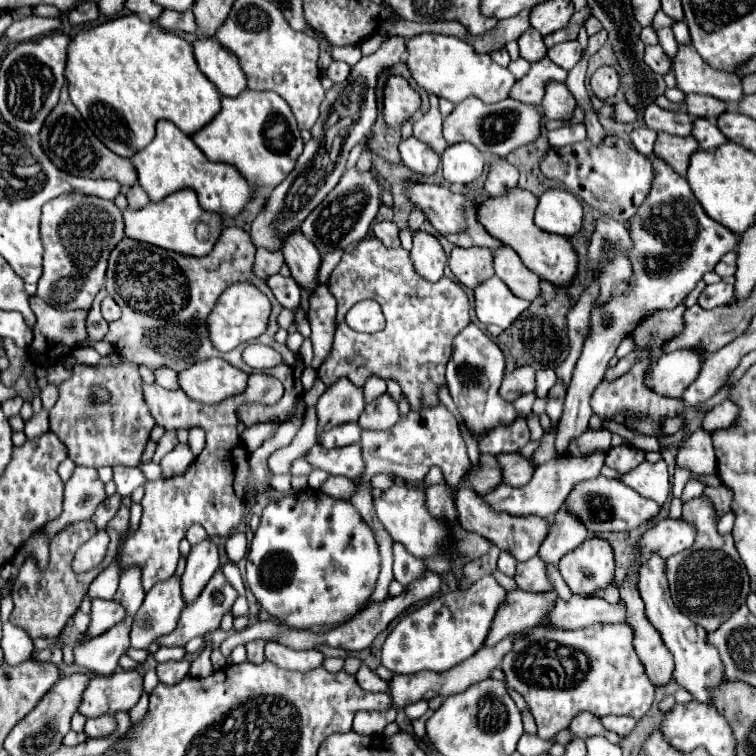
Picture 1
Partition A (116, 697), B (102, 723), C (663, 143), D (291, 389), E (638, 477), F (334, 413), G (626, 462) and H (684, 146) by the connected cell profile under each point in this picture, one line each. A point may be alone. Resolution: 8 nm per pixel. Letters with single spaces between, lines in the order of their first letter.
A
B
C H
D
E
F
G

